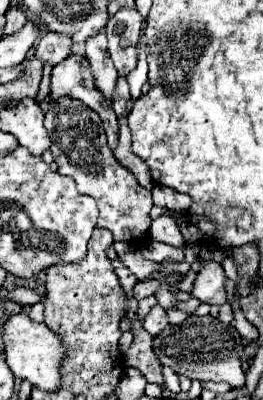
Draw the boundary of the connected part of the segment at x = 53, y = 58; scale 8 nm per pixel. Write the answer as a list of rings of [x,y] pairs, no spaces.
[[[46,33],[36,47],[36,57],[40,57],[40,61],[44,63],[56,65],[70,55],[70,47],[72,47],[72,39],[68,35]]]

